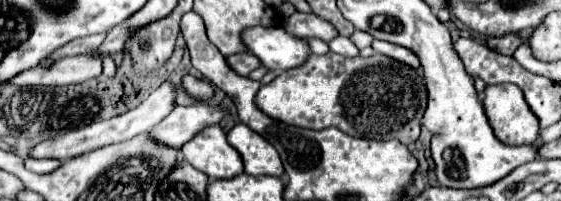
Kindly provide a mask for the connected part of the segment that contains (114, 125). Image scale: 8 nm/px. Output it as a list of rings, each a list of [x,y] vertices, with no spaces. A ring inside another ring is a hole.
[[[163,82],[143,104],[139,104],[137,108],[121,114],[121,116],[115,116],[115,118],[109,118],[109,120],[103,120],[103,122],[93,122],[81,130],[73,130],[73,132],[67,132],[67,134],[61,134],[61,136],[55,136],[55,138],[49,138],[49,140],[43,140],[39,144],[35,144],[33,148],[29,148],[29,156],[31,158],[57,158],[61,162],[67,162],[71,158],[77,158],[85,152],[91,152],[91,150],[97,150],[97,148],[103,148],[107,144],[117,144],[117,142],[123,142],[123,140],[131,140],[133,136],[139,136],[147,130],[151,130],[157,122],[161,122],[177,104],[175,104],[175,98],[177,98],[177,86],[173,86],[171,82]]]

